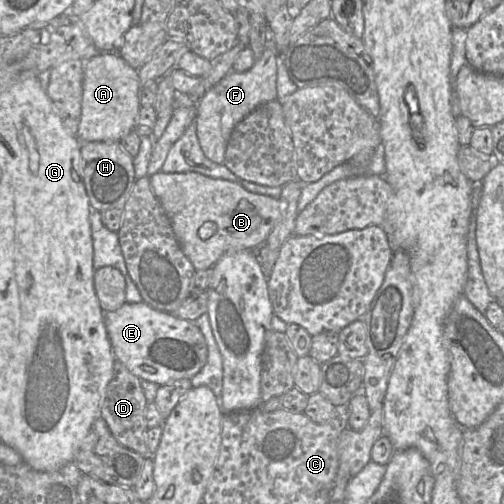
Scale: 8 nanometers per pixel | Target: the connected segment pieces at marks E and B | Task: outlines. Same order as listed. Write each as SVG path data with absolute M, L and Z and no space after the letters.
M144 301L125 302L117 310L104 312L104 323L115 359L122 362L132 374L140 379L159 386L183 378L191 379L207 361L207 345L200 329L194 322L180 319L172 313L157 310Z
M157 172L149 177L150 186L166 212L181 247L194 269L212 268L225 254L260 247L280 219L280 200L270 196L251 193L241 185L223 179L214 179L197 172Z

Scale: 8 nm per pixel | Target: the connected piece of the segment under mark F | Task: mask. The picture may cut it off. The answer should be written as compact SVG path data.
M274 34L268 37L264 51L245 72L230 71L197 104L196 133L204 155L216 164L225 159L226 147L234 127L261 104L277 99L276 80L278 55Z

